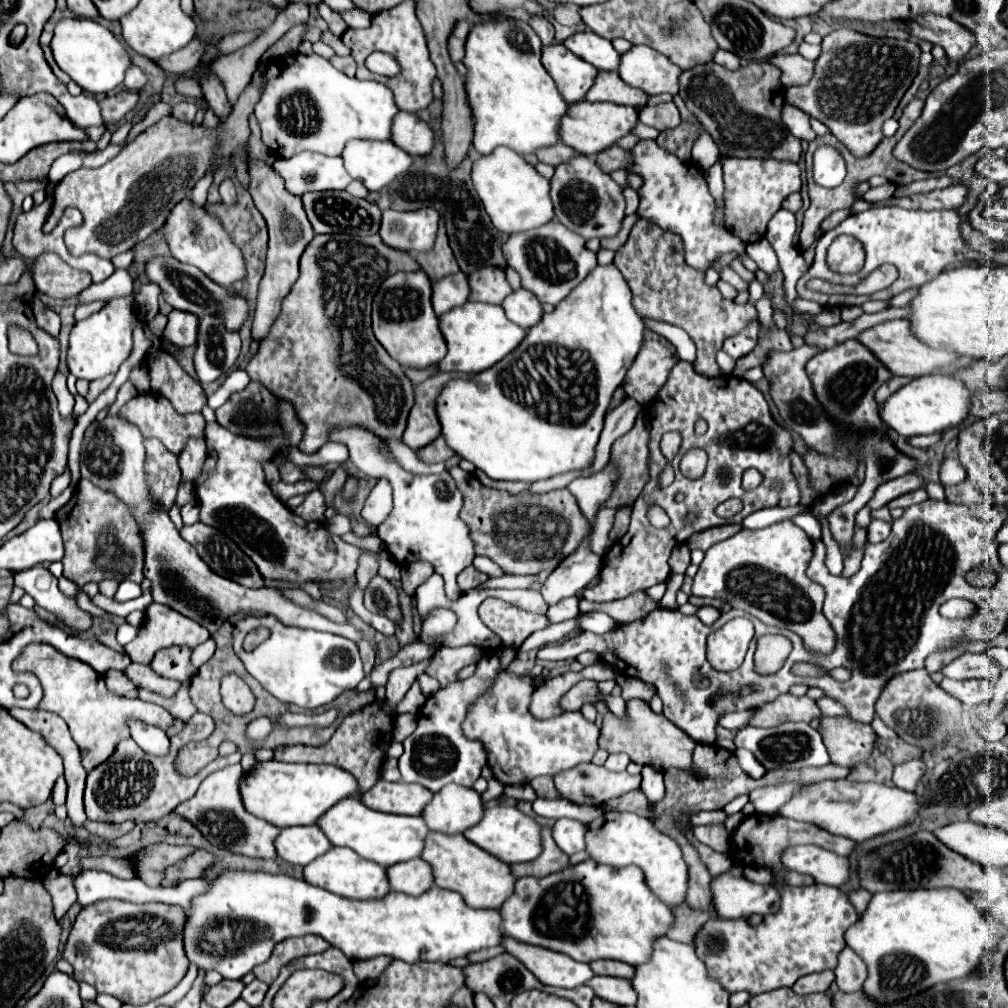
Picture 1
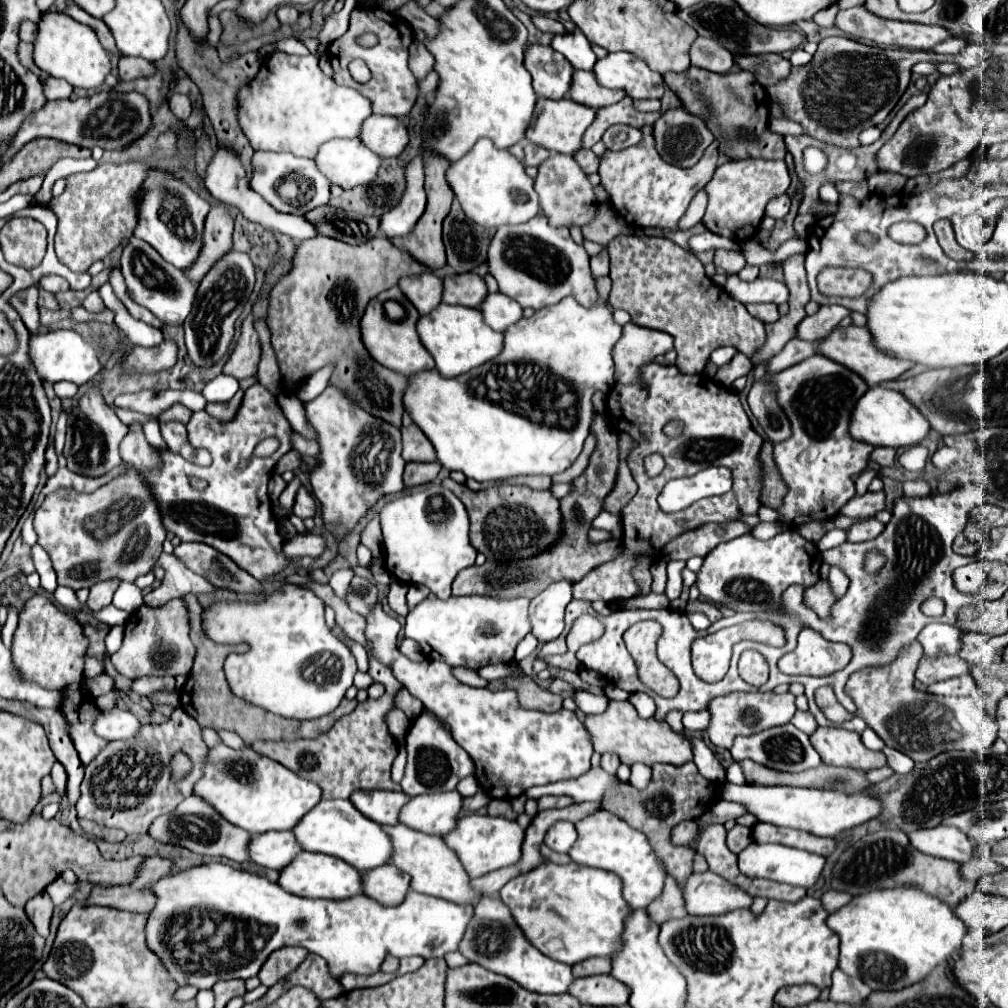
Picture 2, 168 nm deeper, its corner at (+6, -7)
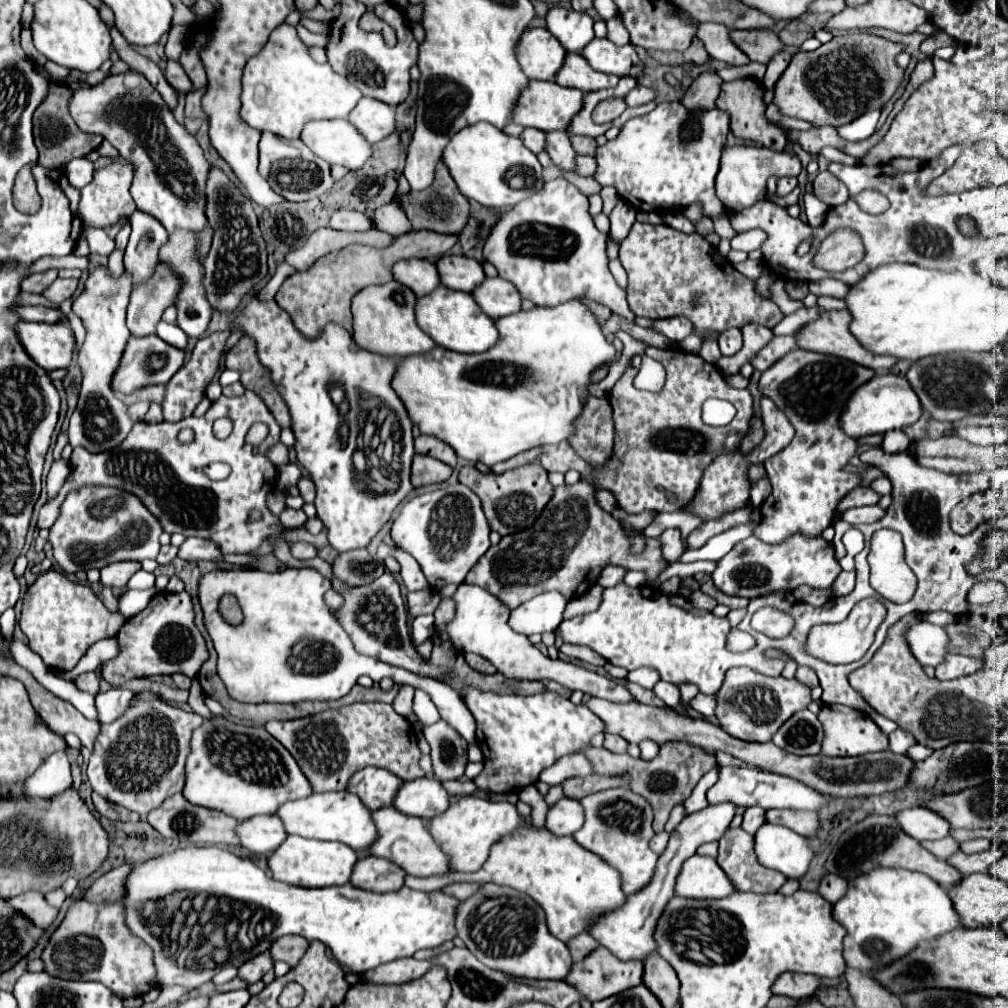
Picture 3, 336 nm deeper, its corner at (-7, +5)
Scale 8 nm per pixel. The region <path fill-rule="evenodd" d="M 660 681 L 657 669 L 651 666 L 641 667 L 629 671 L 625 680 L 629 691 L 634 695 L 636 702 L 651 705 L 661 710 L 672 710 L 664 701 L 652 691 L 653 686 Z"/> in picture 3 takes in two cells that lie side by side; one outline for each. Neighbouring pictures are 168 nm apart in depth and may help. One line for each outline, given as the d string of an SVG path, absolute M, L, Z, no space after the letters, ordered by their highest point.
M651 666L641 667L634 669L634 671L629 671L625 682L631 682L644 689L653 689L656 683L660 681L660 675L657 672L657 669L654 669Z
M625 682L625 684L634 695L636 702L643 703L644 705L651 705L661 710L672 710L672 707L668 707L664 701L659 699L652 689L644 689L644 687L631 682Z

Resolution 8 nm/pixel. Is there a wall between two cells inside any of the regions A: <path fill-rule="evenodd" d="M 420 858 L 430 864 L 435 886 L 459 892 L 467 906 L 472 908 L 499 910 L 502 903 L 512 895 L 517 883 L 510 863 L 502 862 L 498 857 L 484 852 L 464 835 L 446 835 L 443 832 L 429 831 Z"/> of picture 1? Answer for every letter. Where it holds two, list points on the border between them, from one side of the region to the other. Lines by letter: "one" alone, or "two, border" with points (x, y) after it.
A: one

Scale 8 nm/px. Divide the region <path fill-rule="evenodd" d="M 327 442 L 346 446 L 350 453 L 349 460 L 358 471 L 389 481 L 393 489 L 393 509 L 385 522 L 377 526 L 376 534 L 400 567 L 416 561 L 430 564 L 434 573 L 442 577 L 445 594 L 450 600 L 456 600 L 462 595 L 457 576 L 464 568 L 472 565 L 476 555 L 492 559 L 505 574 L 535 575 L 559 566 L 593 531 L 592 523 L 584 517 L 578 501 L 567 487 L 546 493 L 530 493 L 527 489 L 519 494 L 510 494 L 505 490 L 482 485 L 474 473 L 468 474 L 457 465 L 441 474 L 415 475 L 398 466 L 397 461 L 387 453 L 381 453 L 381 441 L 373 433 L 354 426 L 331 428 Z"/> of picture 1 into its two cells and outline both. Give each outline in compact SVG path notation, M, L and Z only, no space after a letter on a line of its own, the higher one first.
M331 428L327 442L346 446L350 453L349 460L358 471L389 481L393 489L393 509L375 532L395 562L400 567L416 561L427 562L433 567L434 573L442 577L446 596L450 600L460 597L462 592L458 587L457 576L464 568L472 565L476 551L467 524L460 516L464 500L452 475L447 471L430 476L406 472L393 457L379 451L381 441L364 428Z
M457 465L447 469L447 472L452 475L458 490L462 493L464 502L460 516L467 524L471 540L475 542L476 555L484 555L492 559L505 574L535 575L555 569L569 554L576 551L584 538L589 537L593 531L592 523L584 517L578 501L567 487L546 493L530 493L527 489L519 494L510 494L505 490L482 485L474 473L468 474Z

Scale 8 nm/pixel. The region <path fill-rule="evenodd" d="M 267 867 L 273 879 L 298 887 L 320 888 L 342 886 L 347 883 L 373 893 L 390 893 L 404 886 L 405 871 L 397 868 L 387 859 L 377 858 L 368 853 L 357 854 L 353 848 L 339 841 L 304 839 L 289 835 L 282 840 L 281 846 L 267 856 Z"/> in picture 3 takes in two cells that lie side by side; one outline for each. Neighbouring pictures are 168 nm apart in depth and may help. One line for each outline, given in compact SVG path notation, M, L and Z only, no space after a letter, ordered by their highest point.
M289 835L282 840L281 846L267 856L267 867L273 879L298 887L320 888L342 886L350 883L353 866L360 854L339 841L321 841L304 839L298 835Z
M362 853L353 866L350 884L373 893L390 893L404 886L405 877L405 871L389 860Z

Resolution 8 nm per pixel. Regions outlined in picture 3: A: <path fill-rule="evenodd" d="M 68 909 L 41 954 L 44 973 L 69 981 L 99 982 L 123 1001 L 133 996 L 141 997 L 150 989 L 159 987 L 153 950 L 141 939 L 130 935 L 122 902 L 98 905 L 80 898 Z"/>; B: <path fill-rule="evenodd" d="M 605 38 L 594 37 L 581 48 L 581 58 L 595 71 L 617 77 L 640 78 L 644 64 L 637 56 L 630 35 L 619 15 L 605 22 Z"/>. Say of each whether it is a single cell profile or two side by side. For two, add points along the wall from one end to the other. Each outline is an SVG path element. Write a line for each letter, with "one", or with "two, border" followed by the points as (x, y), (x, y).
A: one
B: two, border (605, 38), (620, 46), (629, 44)

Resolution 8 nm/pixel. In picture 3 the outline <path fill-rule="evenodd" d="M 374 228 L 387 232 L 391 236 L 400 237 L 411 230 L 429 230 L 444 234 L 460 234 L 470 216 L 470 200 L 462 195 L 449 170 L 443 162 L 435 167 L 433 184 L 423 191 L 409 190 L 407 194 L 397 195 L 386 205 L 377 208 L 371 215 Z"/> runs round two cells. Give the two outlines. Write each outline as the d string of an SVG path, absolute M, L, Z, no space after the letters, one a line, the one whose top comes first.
M443 162L436 165L433 184L430 187L420 192L409 190L407 194L397 195L395 199L411 222L412 230L415 231L429 230L444 234L460 234L470 216L470 200L459 191Z
M396 199L391 200L381 208L377 208L371 216L374 228L387 232L391 236L400 237L412 230L411 222L408 221L405 212L402 211Z

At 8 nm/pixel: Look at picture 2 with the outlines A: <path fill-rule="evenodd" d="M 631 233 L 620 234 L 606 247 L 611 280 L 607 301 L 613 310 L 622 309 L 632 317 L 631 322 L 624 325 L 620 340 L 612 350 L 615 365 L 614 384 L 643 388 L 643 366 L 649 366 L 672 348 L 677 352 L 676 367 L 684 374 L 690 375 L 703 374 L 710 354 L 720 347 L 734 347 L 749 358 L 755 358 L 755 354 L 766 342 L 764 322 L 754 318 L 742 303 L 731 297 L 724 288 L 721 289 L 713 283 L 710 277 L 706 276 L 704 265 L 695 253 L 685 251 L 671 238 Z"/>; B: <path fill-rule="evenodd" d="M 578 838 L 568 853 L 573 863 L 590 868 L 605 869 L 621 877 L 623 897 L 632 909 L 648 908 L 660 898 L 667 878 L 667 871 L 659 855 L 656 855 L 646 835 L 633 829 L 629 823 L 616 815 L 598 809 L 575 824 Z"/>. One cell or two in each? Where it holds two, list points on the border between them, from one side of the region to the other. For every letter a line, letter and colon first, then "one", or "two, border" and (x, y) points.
A: two, border (631, 322), (665, 332), (673, 339), (674, 347)
B: one

